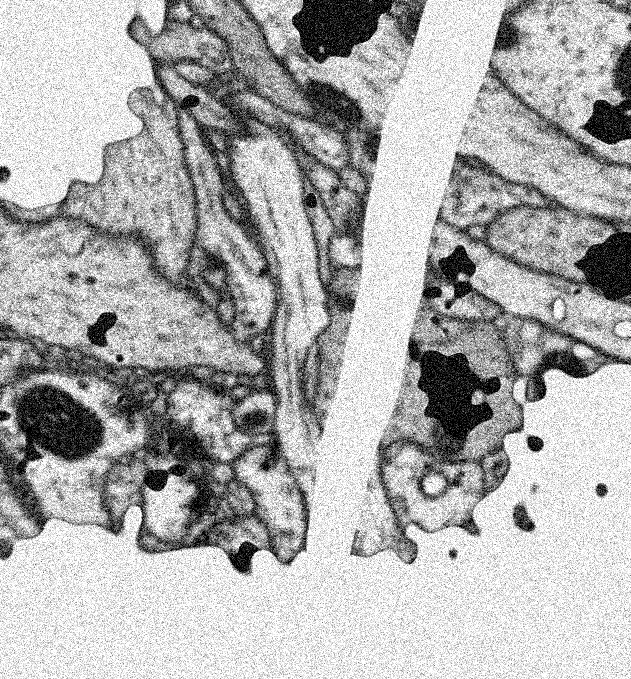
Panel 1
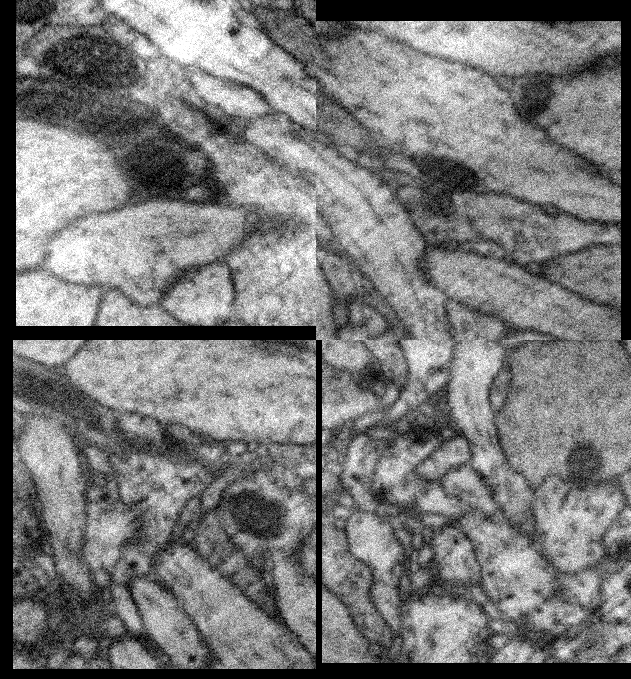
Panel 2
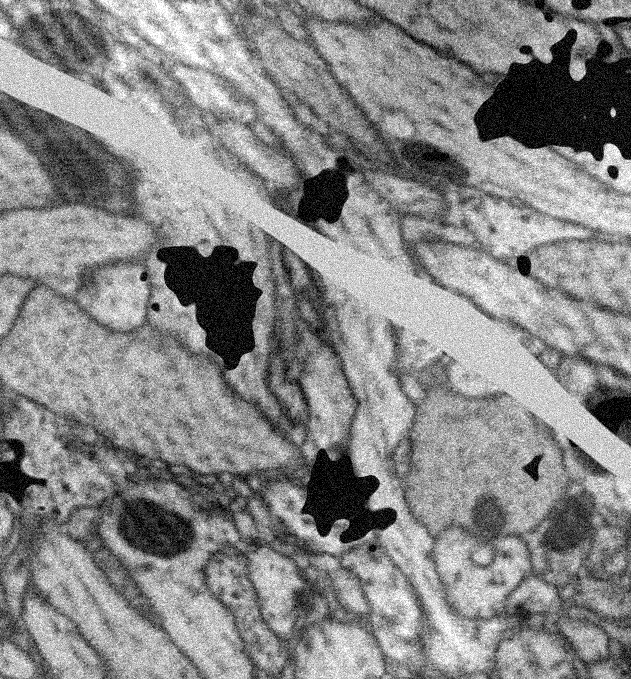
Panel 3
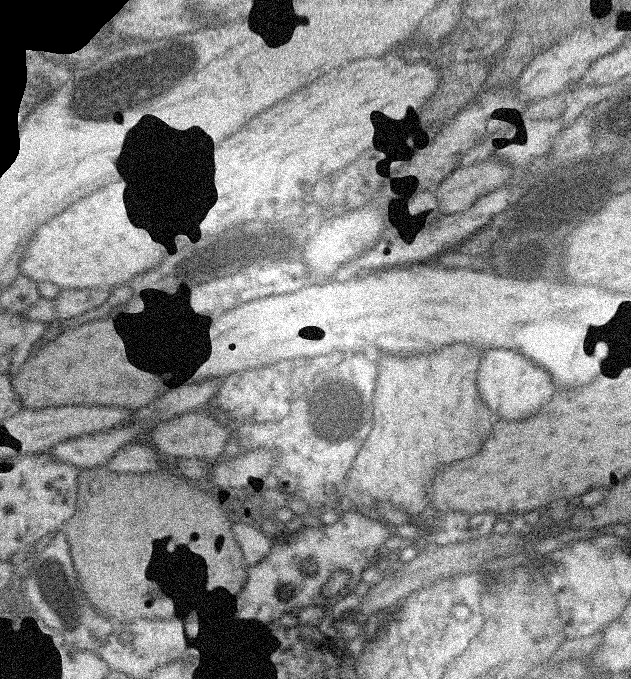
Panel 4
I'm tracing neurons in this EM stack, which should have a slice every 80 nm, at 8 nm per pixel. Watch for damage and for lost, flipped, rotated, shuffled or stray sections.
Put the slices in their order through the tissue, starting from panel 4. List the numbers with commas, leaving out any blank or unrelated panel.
4, 2, 3, 1

